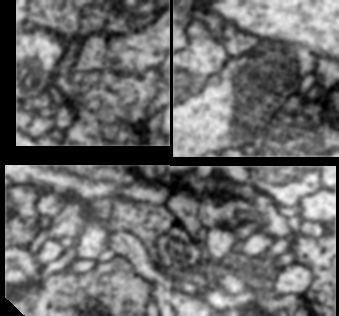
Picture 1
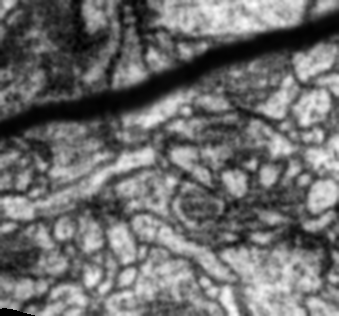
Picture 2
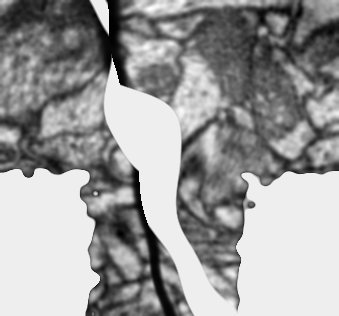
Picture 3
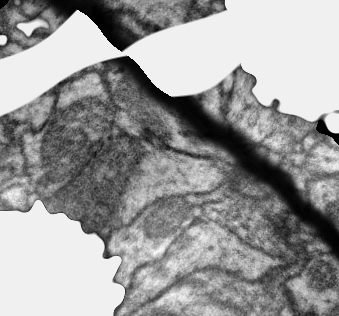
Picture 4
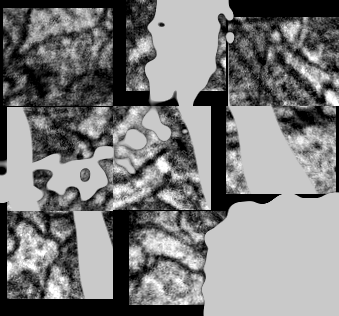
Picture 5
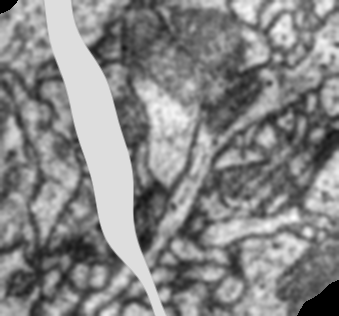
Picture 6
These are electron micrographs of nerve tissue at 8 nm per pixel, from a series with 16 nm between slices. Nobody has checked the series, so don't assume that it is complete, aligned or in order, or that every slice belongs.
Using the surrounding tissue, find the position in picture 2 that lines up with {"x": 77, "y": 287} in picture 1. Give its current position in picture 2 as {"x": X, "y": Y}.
{"x": 135, "y": 300}

